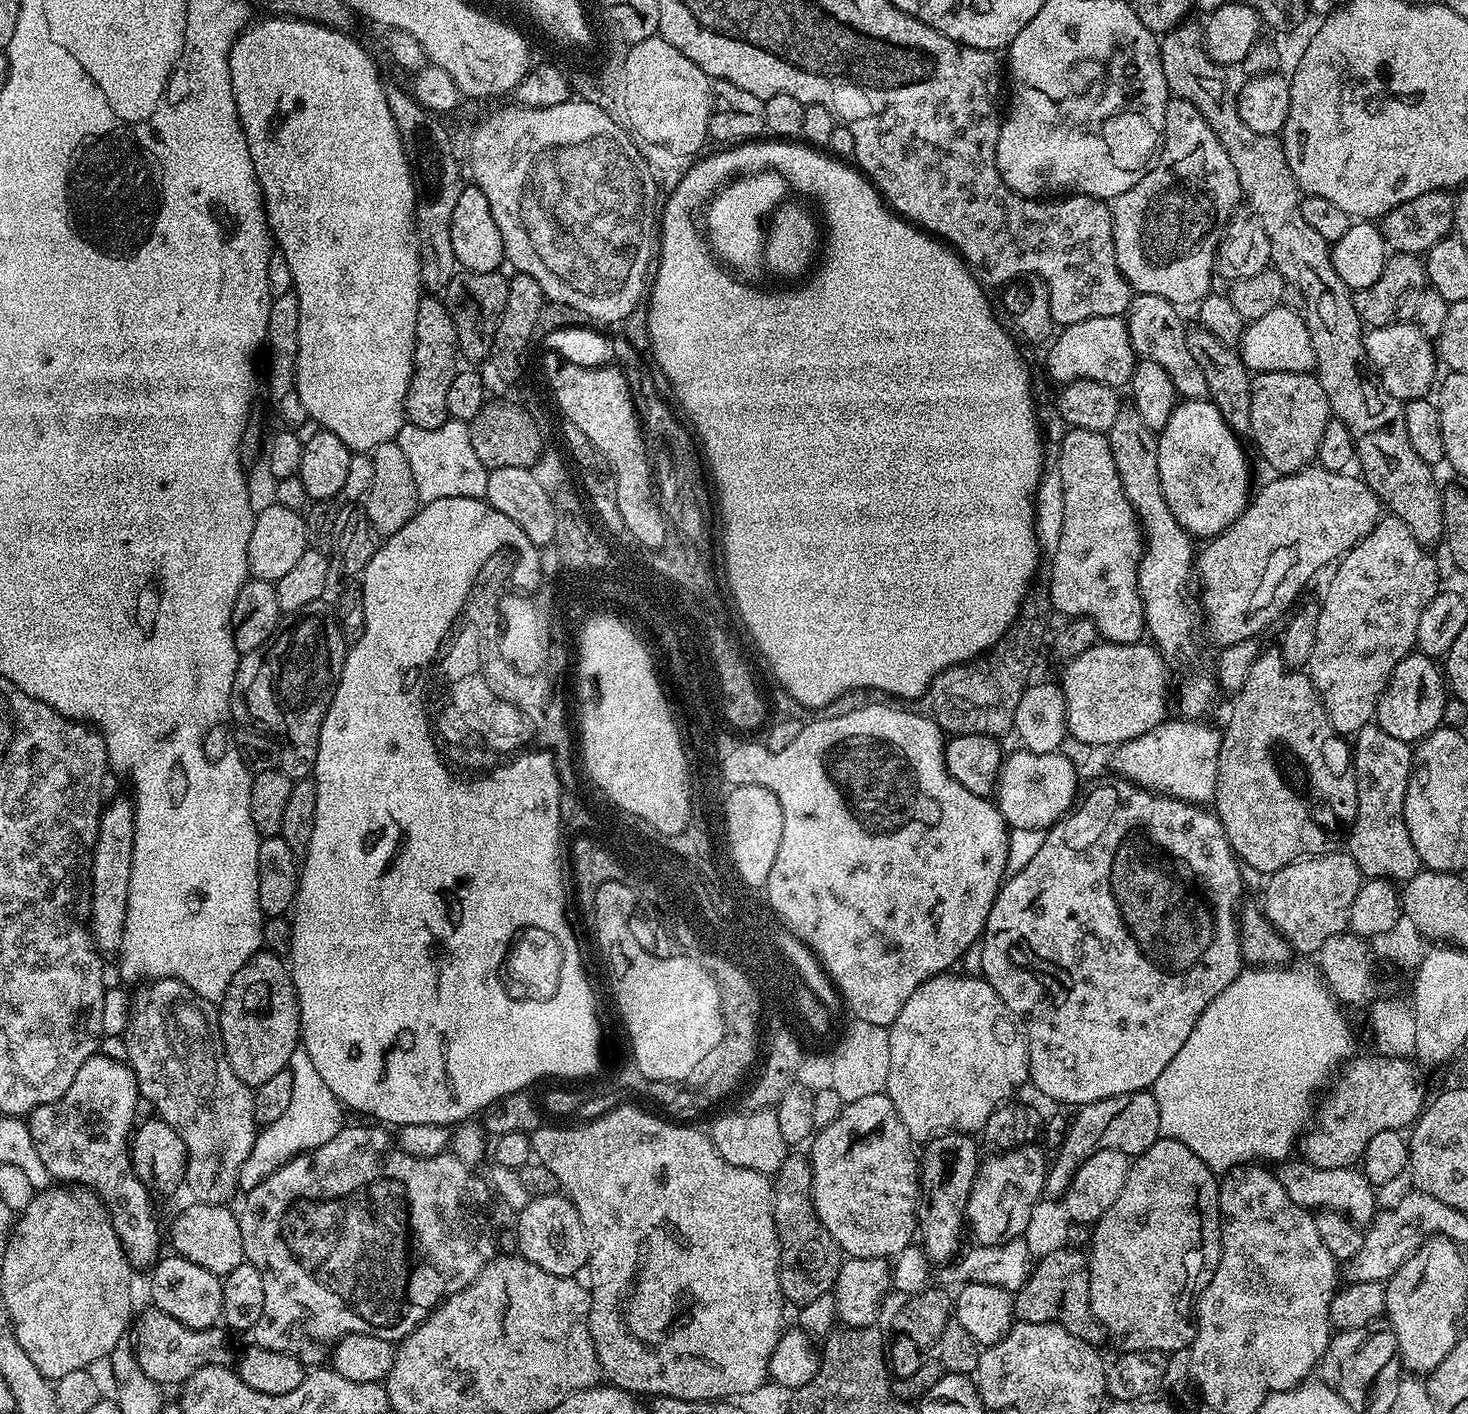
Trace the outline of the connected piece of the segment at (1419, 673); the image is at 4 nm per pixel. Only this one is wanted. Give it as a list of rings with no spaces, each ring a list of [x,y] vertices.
[[[1413,650],[1409,652],[1406,658],[1402,658],[1402,662],[1398,662],[1398,666],[1394,666],[1388,684],[1384,687],[1384,693],[1380,695],[1380,700],[1376,704],[1374,723],[1382,730],[1386,730],[1386,734],[1390,734],[1407,744],[1415,745],[1427,738],[1434,729],[1443,725],[1443,707],[1446,706],[1449,699],[1449,693],[1446,691],[1446,681],[1437,661],[1431,656],[1424,655],[1419,650]]]

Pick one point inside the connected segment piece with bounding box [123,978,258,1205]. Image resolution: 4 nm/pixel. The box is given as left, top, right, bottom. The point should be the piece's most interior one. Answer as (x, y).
(173, 1043)

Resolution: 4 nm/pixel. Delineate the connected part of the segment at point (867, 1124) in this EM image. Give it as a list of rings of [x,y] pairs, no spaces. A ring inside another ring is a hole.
[[[887,1091],[845,1104],[842,1114],[838,1114],[830,1126],[819,1129],[811,1144],[814,1210],[841,1253],[848,1258],[888,1260],[909,1248],[918,1232],[920,1166],[917,1149],[912,1149],[914,1142],[906,1126],[902,1126],[902,1118],[898,1118],[898,1110],[894,1110]]]

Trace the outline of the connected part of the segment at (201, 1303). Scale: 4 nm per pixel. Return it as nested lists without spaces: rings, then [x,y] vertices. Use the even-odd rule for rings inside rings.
[[[168,1254],[156,1261],[150,1275],[152,1275],[151,1303],[158,1310],[170,1314],[170,1318],[178,1318],[182,1326],[210,1328],[221,1319],[222,1280],[221,1277],[210,1274],[210,1270],[202,1270],[202,1266],[194,1266],[194,1262],[186,1258]]]

